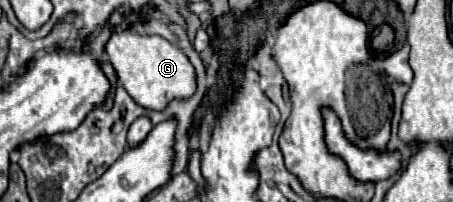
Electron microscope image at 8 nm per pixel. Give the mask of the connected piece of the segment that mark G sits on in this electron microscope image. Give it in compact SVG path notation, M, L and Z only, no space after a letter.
M132 29L112 33L106 43L106 55L114 65L122 87L146 111L164 111L174 99L188 99L196 93L196 71L178 45L158 35L138 35Z

